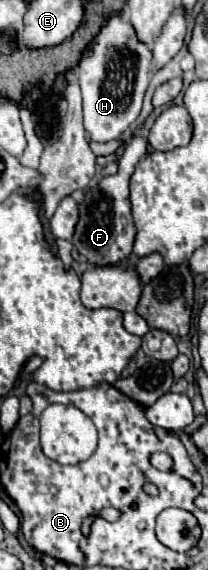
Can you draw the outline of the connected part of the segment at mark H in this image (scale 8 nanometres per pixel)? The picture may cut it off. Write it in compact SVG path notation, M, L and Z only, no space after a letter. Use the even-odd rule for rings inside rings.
M111 16L107 26L103 26L103 30L95 36L91 46L87 46L79 62L83 120L91 142L117 140L137 120L143 94L149 86L149 70L149 48L143 46L139 38L135 38L135 30L131 30L131 24L125 20L125 16Z

